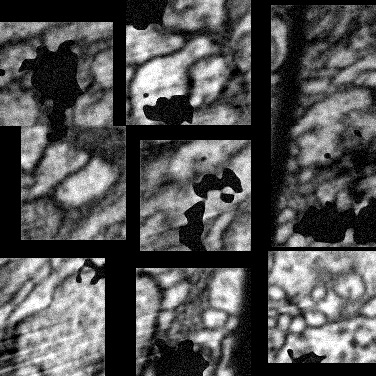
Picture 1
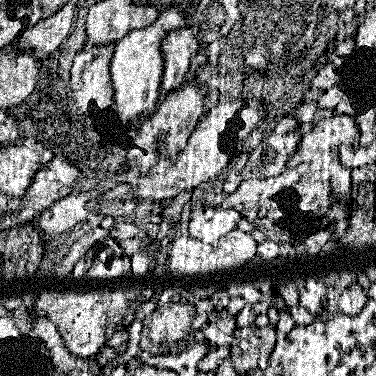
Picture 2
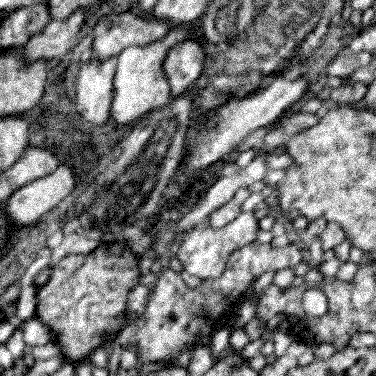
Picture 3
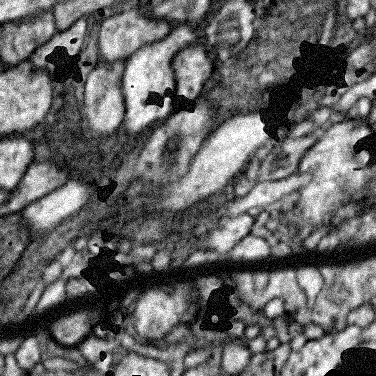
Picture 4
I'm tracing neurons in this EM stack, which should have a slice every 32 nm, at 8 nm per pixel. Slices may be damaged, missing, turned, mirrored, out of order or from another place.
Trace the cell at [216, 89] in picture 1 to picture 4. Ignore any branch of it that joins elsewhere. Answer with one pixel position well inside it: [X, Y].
[191, 68]

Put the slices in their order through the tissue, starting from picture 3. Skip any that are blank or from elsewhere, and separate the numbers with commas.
3, 4, 2, 1

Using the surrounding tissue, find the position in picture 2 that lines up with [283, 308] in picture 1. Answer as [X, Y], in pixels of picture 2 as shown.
[271, 301]

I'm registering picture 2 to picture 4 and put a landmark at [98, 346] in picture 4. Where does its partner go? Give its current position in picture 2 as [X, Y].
[112, 357]

